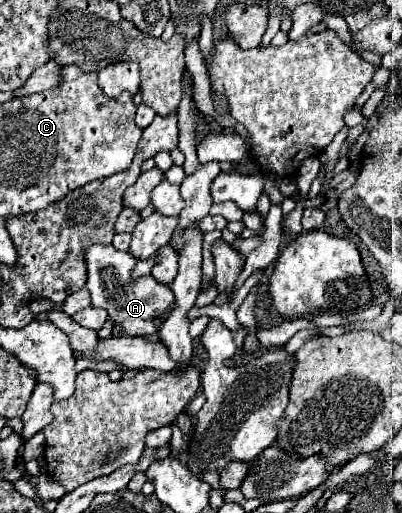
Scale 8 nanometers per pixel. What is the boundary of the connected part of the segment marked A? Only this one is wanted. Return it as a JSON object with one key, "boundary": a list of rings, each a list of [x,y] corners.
{"boundary":[[[89,245],[85,249],[85,265],[87,265],[87,289],[91,293],[91,301],[97,307],[109,311],[109,319],[123,327],[127,337],[157,333],[161,325],[161,313],[175,301],[173,291],[169,285],[161,285],[153,281],[151,275],[143,277],[141,281],[131,281],[133,271],[133,257],[129,253],[117,251],[113,245]]]}

